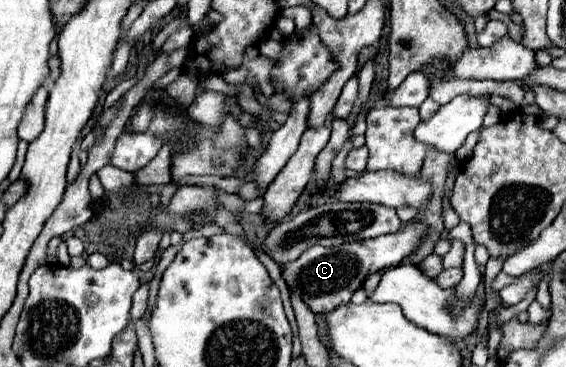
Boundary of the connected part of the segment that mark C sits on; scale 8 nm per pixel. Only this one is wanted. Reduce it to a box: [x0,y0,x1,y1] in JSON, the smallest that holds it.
[282,222,426,314]

